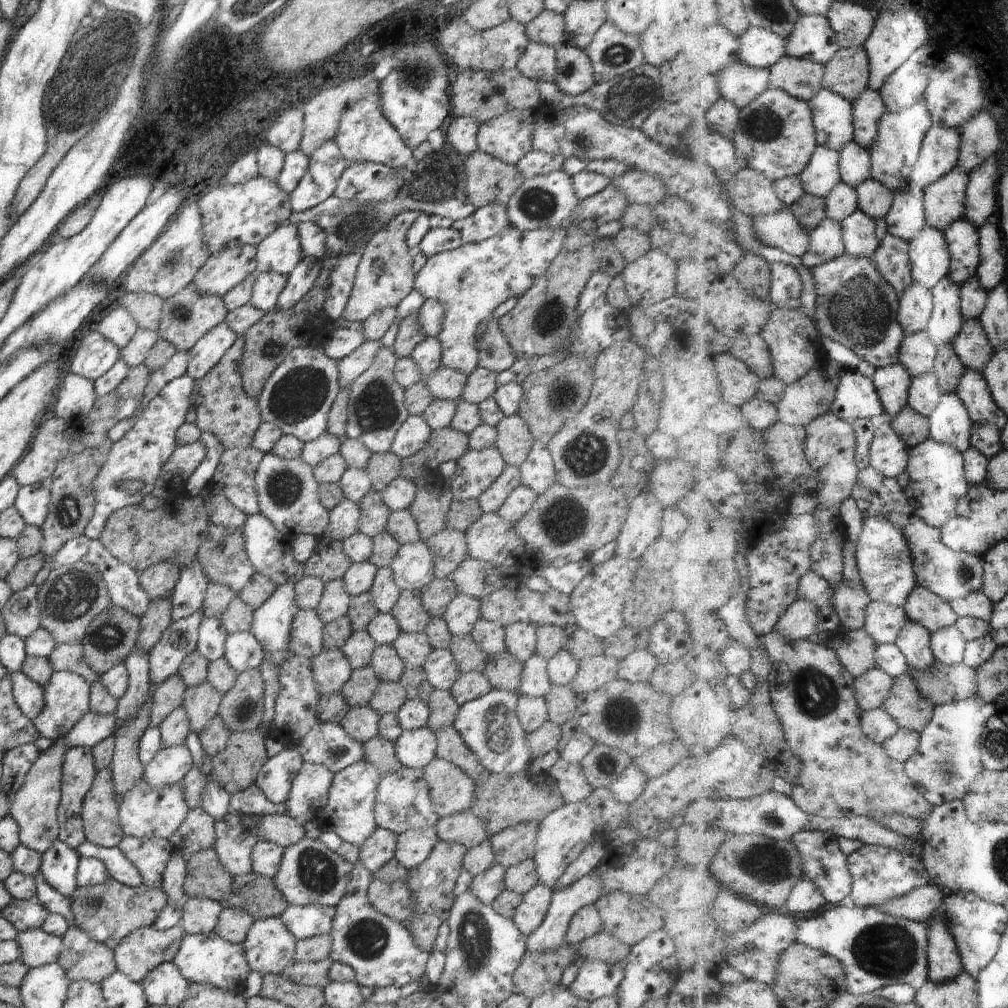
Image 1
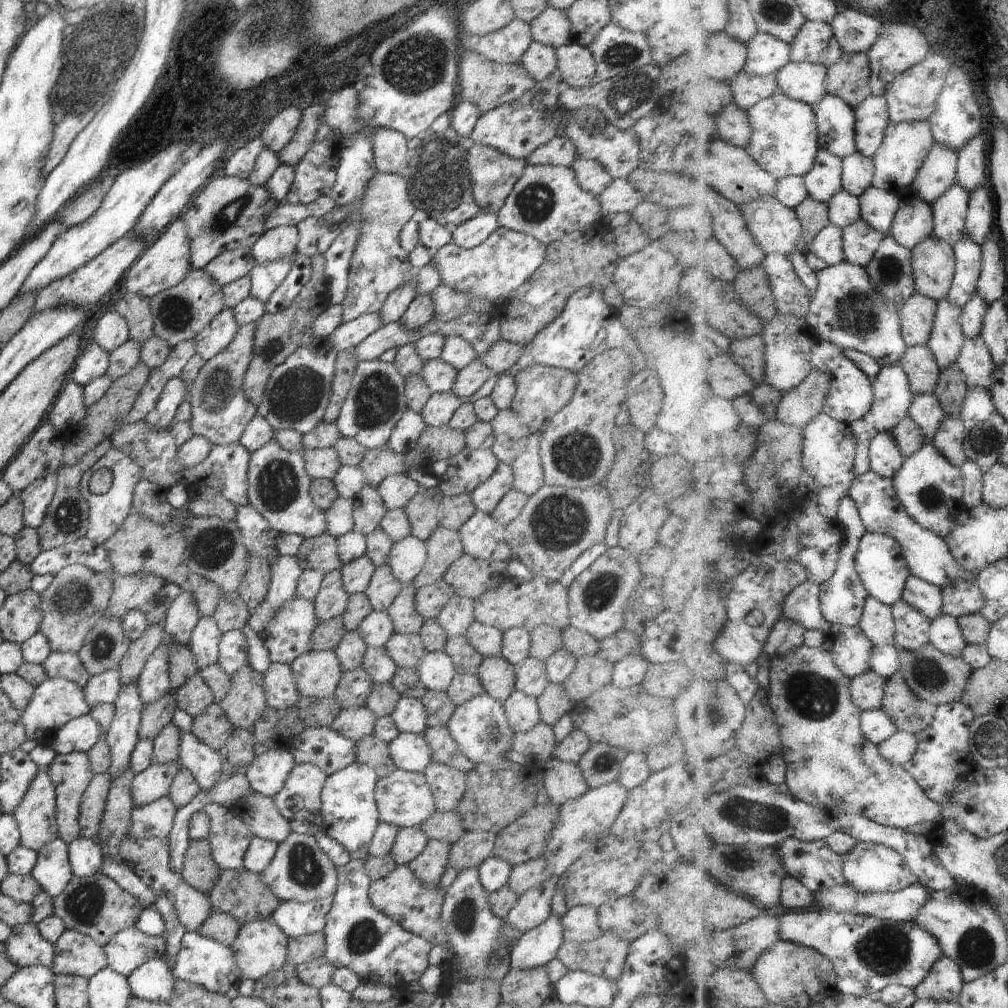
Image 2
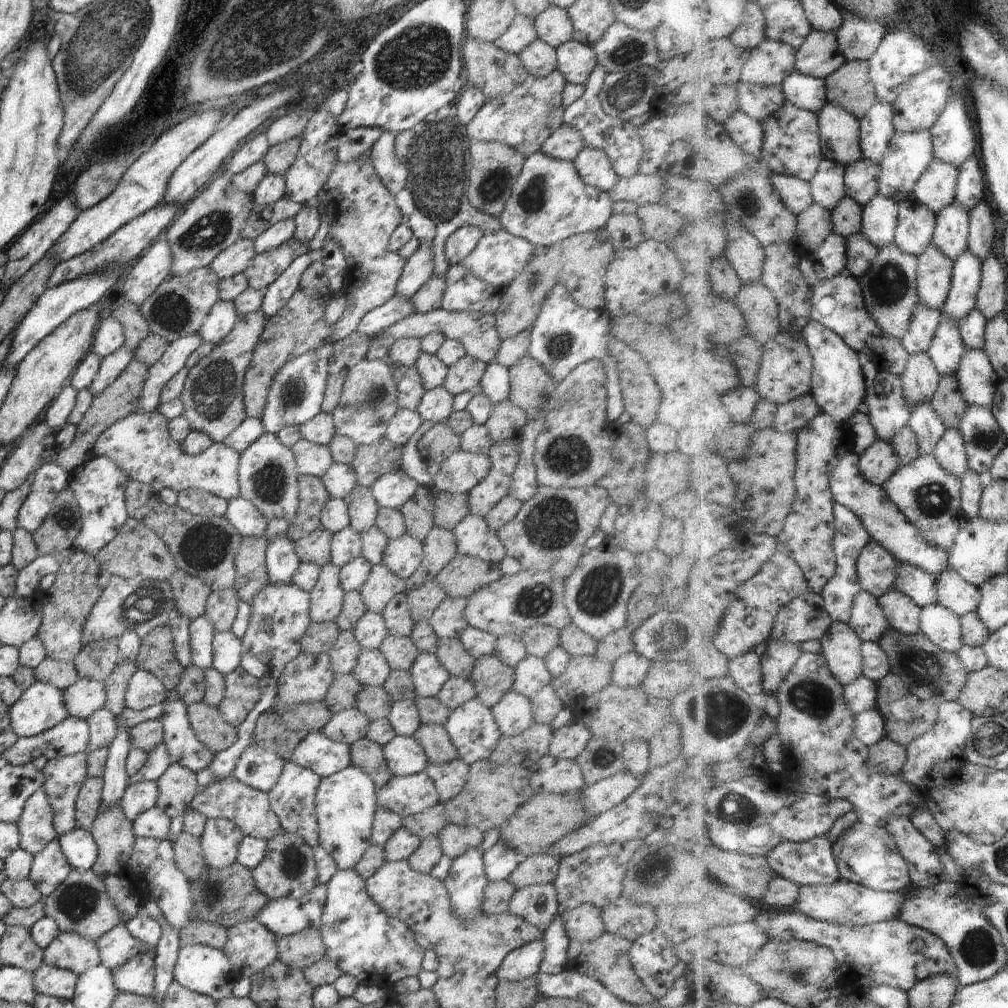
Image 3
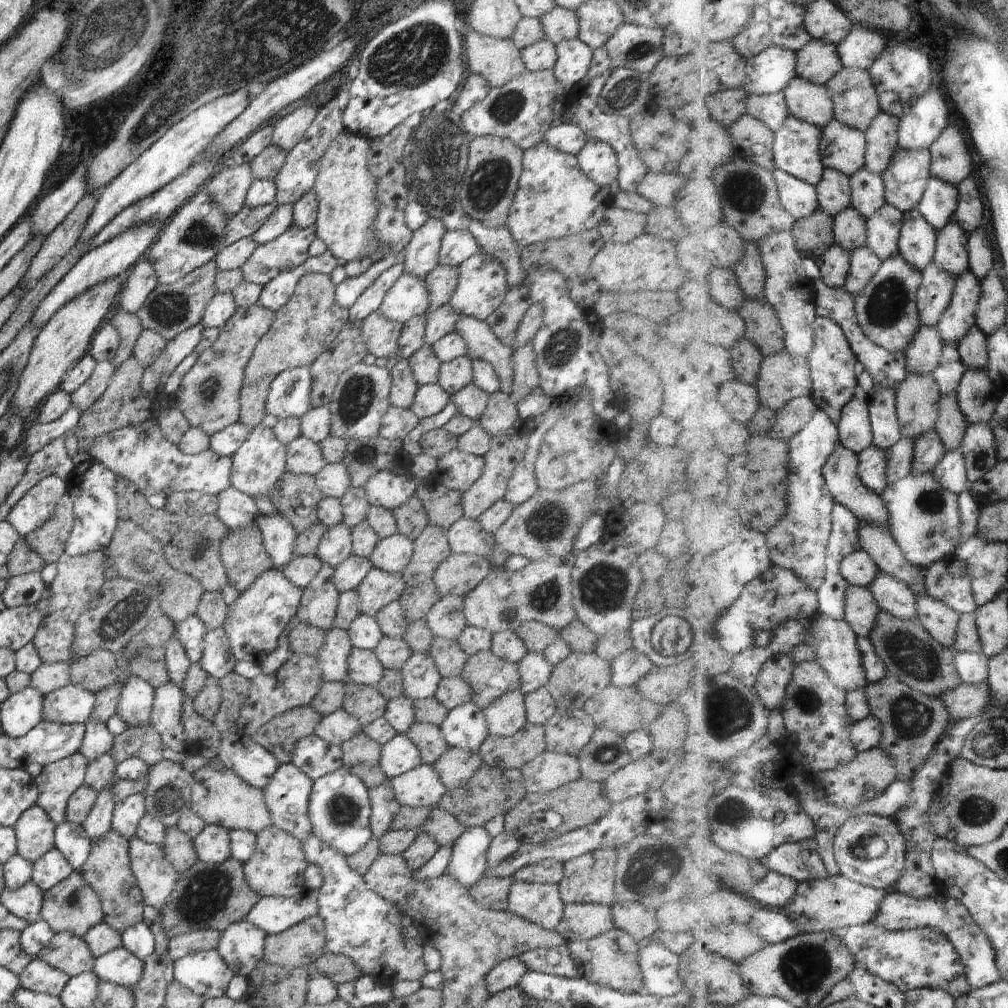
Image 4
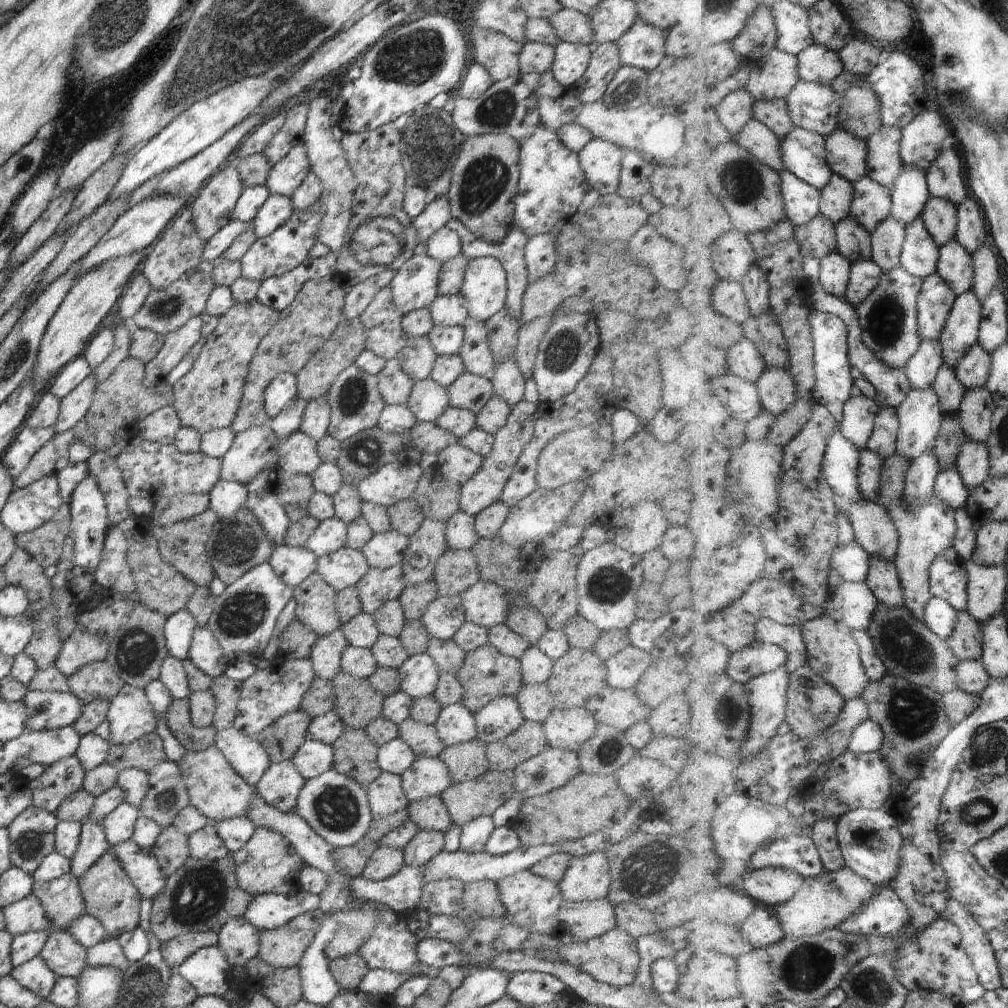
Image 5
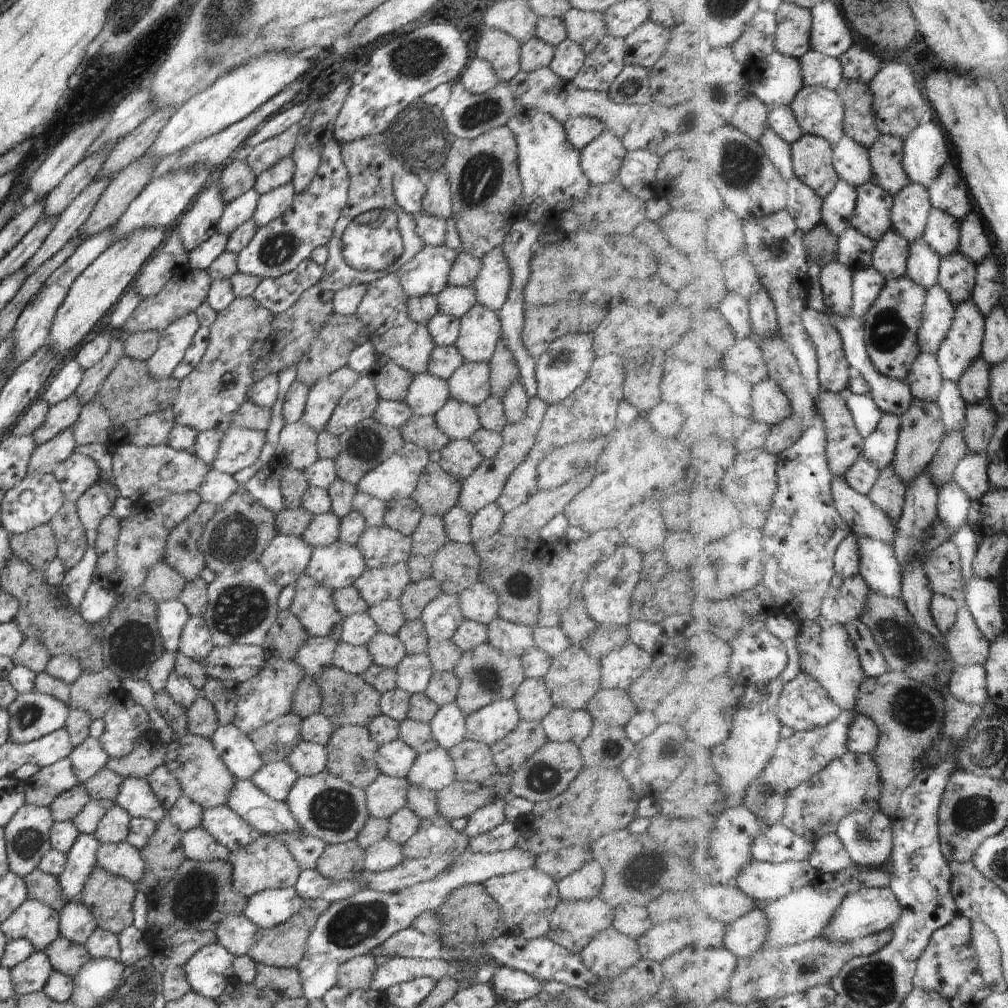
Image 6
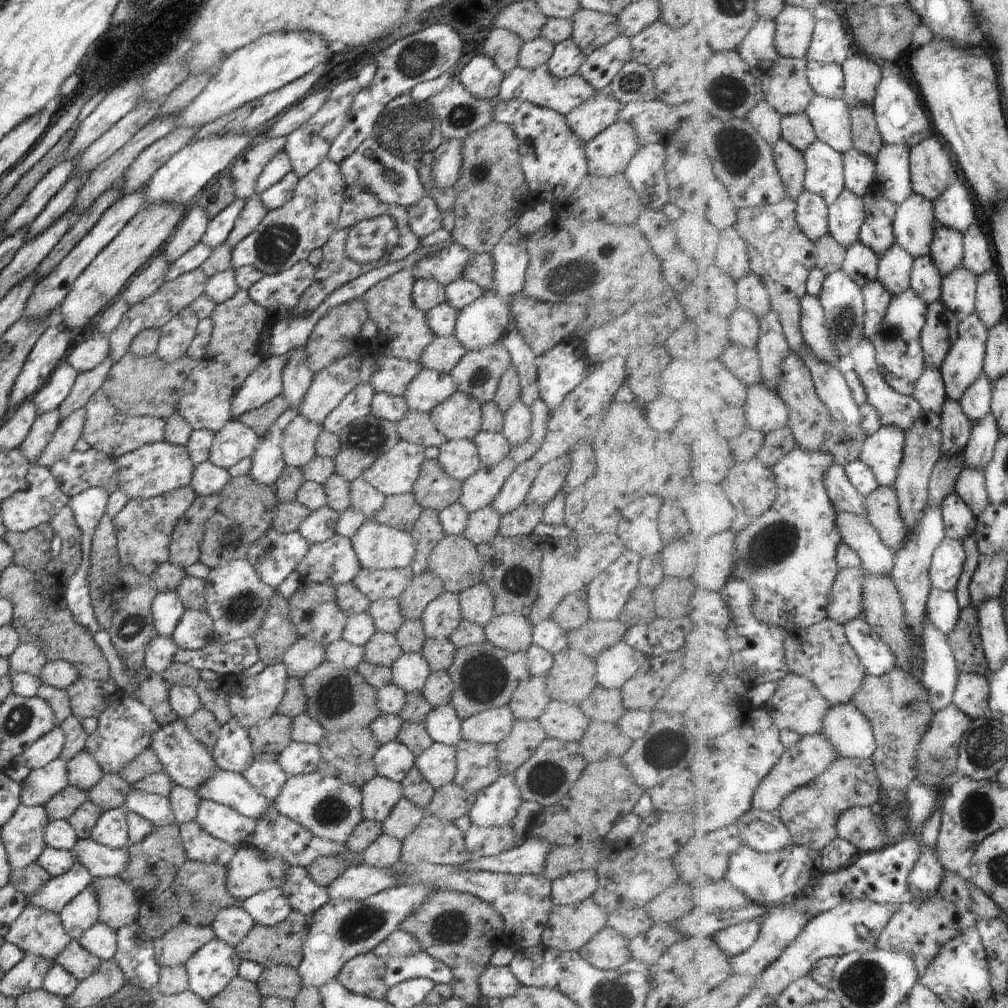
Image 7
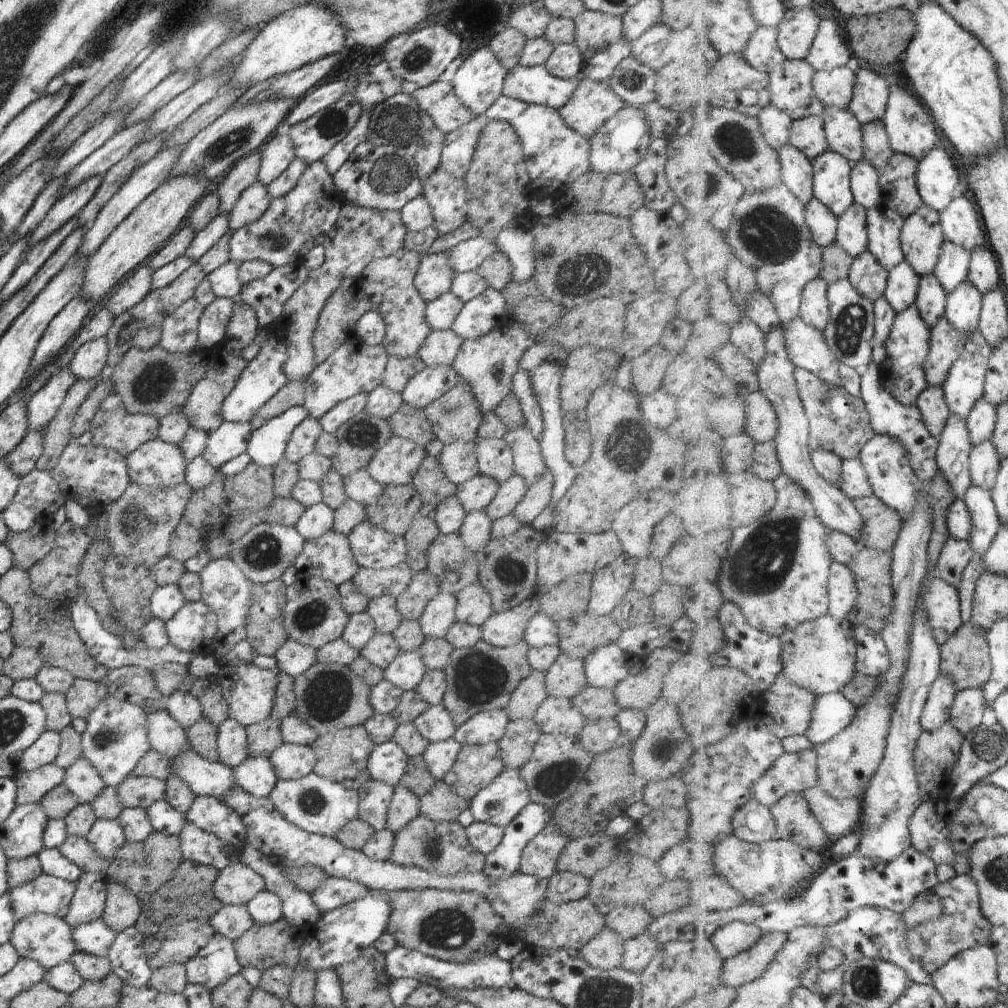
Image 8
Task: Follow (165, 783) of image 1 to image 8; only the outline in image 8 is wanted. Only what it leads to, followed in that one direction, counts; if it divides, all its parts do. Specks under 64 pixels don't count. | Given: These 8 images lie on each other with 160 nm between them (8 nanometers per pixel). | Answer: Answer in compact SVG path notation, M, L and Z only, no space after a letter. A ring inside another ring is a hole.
M96 819L85 839L99 857L110 861L127 841L118 819Z

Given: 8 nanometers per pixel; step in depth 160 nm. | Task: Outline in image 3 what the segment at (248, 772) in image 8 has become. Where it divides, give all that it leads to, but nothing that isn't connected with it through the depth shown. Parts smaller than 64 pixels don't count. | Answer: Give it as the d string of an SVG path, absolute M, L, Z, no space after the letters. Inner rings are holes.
M290 760L285 762L276 784L268 792L270 808L278 817L284 832L294 833L313 848L320 842L319 824L315 811L315 794L320 780L322 780L321 776Z

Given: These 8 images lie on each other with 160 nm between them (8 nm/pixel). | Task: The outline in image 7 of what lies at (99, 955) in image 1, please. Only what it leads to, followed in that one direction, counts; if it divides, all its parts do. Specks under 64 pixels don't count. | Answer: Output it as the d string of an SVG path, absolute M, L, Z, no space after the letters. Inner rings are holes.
M72 939L70 944L62 950L60 956L56 956L55 964L70 972L78 981L90 976L102 960L93 956L78 944L76 939Z

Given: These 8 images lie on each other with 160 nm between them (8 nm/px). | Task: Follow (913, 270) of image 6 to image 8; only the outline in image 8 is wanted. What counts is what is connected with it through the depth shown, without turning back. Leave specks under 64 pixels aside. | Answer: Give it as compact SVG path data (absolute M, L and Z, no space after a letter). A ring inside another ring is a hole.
M936 274L921 277L921 291L917 300L924 320L932 327L941 322L949 307L949 292Z

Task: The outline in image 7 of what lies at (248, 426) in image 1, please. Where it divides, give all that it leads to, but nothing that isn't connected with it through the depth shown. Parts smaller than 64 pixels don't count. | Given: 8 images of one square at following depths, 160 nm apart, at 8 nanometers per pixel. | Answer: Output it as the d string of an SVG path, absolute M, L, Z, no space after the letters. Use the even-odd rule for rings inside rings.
M244 290L227 302L218 304L212 315L212 337L205 357L186 376L182 397L178 400L179 415L193 430L207 429L215 434L232 420L231 408L234 394L242 388L246 378L262 364L260 336L264 332L266 310L255 304Z

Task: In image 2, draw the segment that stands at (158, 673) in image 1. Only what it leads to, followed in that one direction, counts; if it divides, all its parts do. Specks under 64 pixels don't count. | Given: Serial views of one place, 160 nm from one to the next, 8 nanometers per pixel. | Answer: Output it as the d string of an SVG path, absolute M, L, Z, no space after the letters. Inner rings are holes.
M162 642L145 662L137 678L137 689L145 705L160 700L166 693L173 690L167 663L168 647L165 642Z

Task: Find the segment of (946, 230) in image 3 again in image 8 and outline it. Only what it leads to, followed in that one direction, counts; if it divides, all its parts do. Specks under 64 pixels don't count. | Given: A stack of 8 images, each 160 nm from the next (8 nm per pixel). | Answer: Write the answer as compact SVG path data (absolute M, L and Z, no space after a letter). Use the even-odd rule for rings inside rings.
M968 280L956 291L949 293L947 317L949 321L968 336L980 330L981 316L984 311L985 296Z

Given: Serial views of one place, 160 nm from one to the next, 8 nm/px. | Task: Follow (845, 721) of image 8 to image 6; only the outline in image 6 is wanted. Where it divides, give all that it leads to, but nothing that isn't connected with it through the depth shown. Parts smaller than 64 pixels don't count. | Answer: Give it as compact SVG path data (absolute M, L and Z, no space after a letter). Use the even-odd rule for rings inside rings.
M854 712L854 722L850 728L850 740L848 746L852 752L873 753L880 742L881 728L877 721L865 714Z

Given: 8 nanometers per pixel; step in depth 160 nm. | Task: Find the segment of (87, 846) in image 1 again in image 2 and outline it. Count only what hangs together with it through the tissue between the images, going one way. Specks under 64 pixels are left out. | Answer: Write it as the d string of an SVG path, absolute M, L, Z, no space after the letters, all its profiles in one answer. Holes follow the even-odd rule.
M104 857L100 872L110 877L118 886L132 897L136 897L147 909L152 908L157 892L151 889L127 864L120 859Z

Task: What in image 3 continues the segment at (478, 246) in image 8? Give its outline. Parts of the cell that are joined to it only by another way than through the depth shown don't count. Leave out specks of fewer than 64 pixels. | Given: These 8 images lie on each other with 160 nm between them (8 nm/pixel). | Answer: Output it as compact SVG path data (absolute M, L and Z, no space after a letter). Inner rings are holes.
M395 293L388 302L367 312L358 323L357 331L370 340L378 332L391 327L398 321L404 320L414 312L411 298Z

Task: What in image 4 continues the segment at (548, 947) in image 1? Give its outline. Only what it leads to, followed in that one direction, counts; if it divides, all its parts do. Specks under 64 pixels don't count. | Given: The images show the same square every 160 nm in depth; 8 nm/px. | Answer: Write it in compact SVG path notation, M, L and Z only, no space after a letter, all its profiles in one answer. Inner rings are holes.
M518 956L502 960L490 970L486 976L486 988L490 995L502 992L506 988L513 988L520 984L522 976L528 972L528 966L522 964Z

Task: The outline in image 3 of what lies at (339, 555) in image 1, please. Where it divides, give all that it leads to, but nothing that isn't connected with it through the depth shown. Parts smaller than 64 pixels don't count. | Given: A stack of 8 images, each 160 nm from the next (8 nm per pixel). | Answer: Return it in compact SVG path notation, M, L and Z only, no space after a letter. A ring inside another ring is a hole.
M322 527L295 541L295 551L301 563L322 565L331 562L332 533Z

